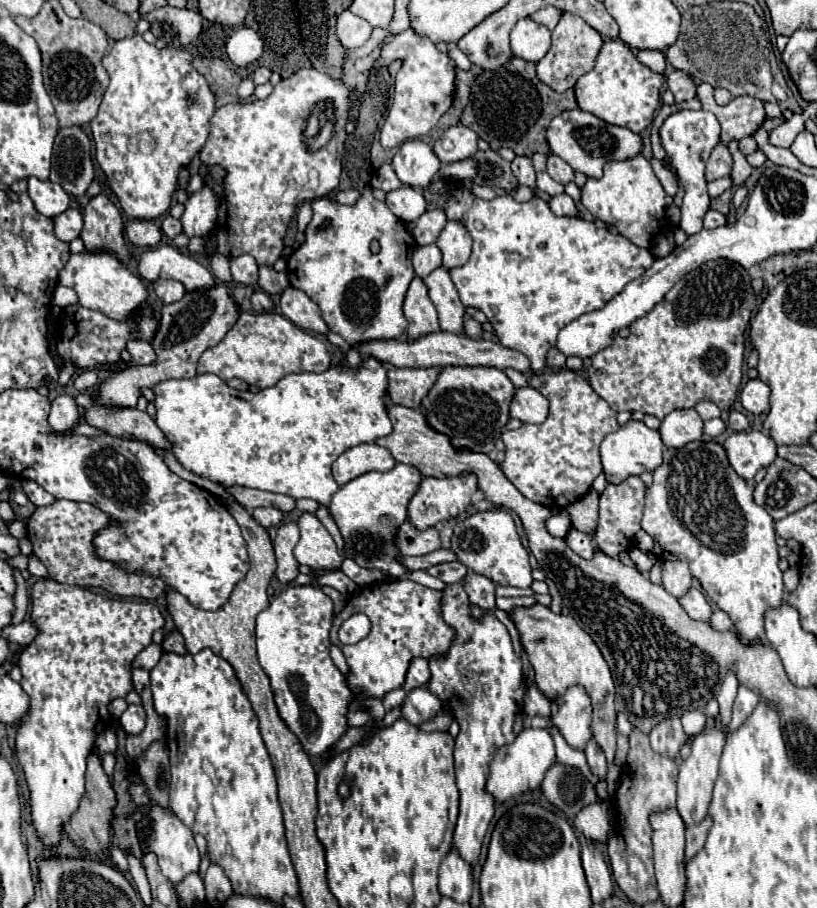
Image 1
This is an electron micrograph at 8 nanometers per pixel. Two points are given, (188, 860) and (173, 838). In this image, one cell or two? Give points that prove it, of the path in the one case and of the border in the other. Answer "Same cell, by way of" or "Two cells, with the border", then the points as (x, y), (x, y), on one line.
Same cell, by way of (182, 849)

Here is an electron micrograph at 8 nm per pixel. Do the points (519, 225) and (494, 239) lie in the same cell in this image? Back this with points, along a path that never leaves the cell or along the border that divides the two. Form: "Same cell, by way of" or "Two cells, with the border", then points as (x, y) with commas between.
Same cell, by way of (507, 235)

